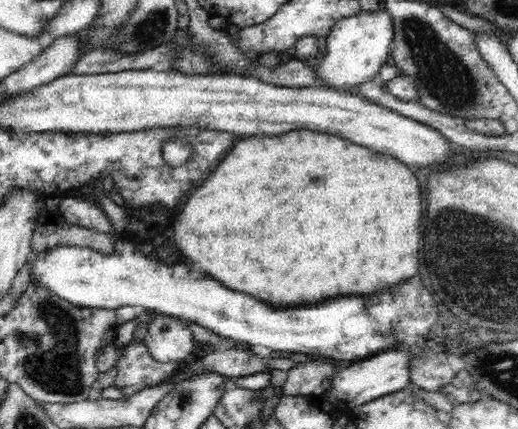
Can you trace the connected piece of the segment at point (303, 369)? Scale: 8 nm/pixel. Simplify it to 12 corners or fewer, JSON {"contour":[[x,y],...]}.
{"contour":[[326,361],[297,364],[288,371],[284,395],[320,392],[339,367]]}

